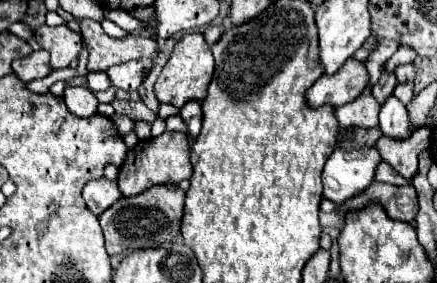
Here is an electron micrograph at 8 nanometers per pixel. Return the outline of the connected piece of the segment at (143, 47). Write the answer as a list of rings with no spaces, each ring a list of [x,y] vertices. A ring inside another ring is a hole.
[[[82,20],[80,22],[82,36],[88,44],[88,72],[106,72],[110,66],[124,64],[128,60],[142,60],[152,58],[160,52],[160,46],[152,38],[144,36],[124,36],[124,38],[110,38],[100,22]]]

